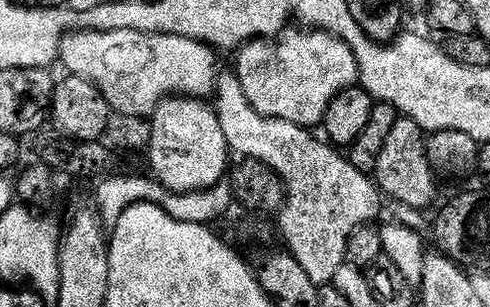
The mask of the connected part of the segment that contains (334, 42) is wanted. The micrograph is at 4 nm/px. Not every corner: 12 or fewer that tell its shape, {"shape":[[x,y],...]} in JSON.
{"shape":[[336,35],[248,39],[233,73],[257,113],[319,125],[358,80]]}

